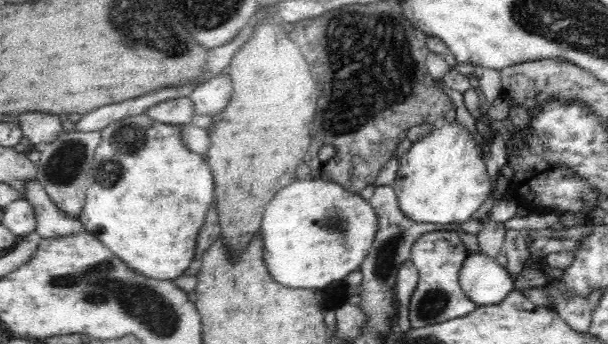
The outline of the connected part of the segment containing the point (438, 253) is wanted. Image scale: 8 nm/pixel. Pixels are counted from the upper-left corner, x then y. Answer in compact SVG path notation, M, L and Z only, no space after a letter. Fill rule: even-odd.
M436 230L424 233L414 243L410 260L418 270L419 279L408 305L411 327L426 327L461 318L477 308L459 284L459 271L466 256L466 247L454 231Z

